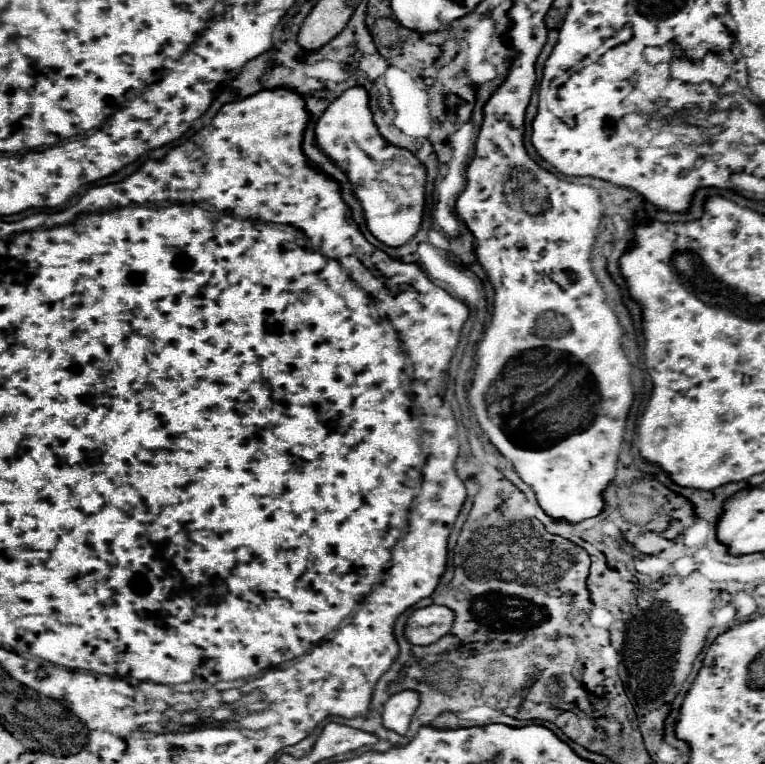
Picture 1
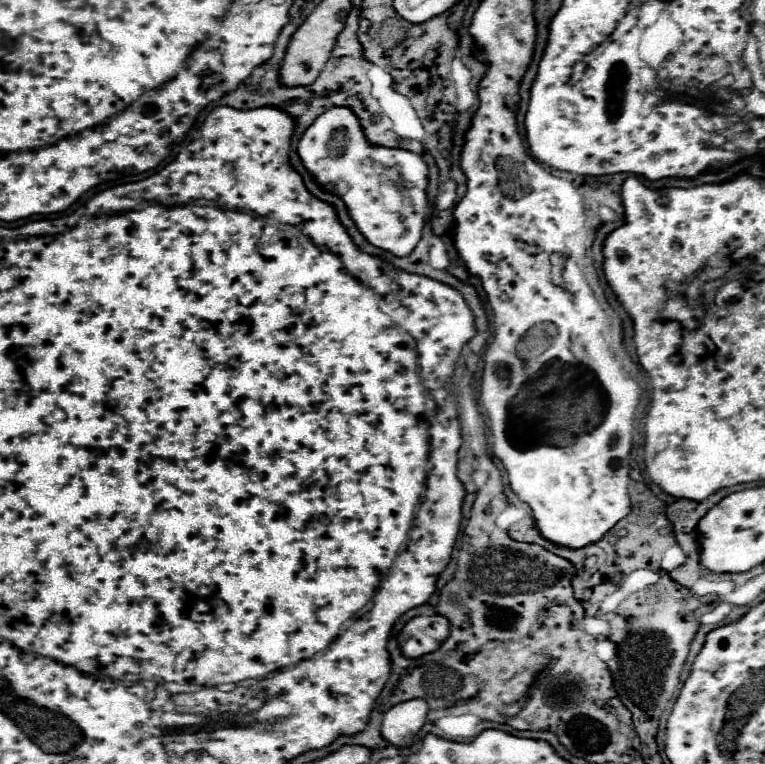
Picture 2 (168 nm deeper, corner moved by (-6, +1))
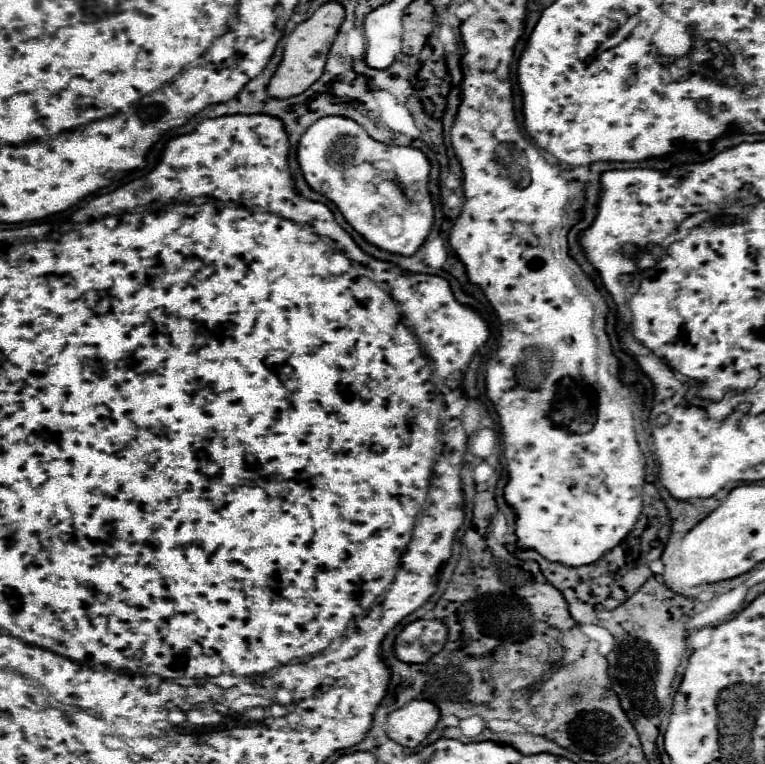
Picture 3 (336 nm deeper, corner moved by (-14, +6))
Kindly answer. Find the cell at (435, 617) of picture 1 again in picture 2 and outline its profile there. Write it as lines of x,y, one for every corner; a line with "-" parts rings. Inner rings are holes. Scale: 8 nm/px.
440,614
412,618
398,636
402,656
420,658
428,652
434,652
448,638
448,628
448,620

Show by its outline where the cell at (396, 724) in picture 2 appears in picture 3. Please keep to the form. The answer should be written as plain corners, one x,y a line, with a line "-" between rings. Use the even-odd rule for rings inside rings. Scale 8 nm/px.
414,699
388,715
388,737
404,747
418,747
440,719
440,711
426,699

